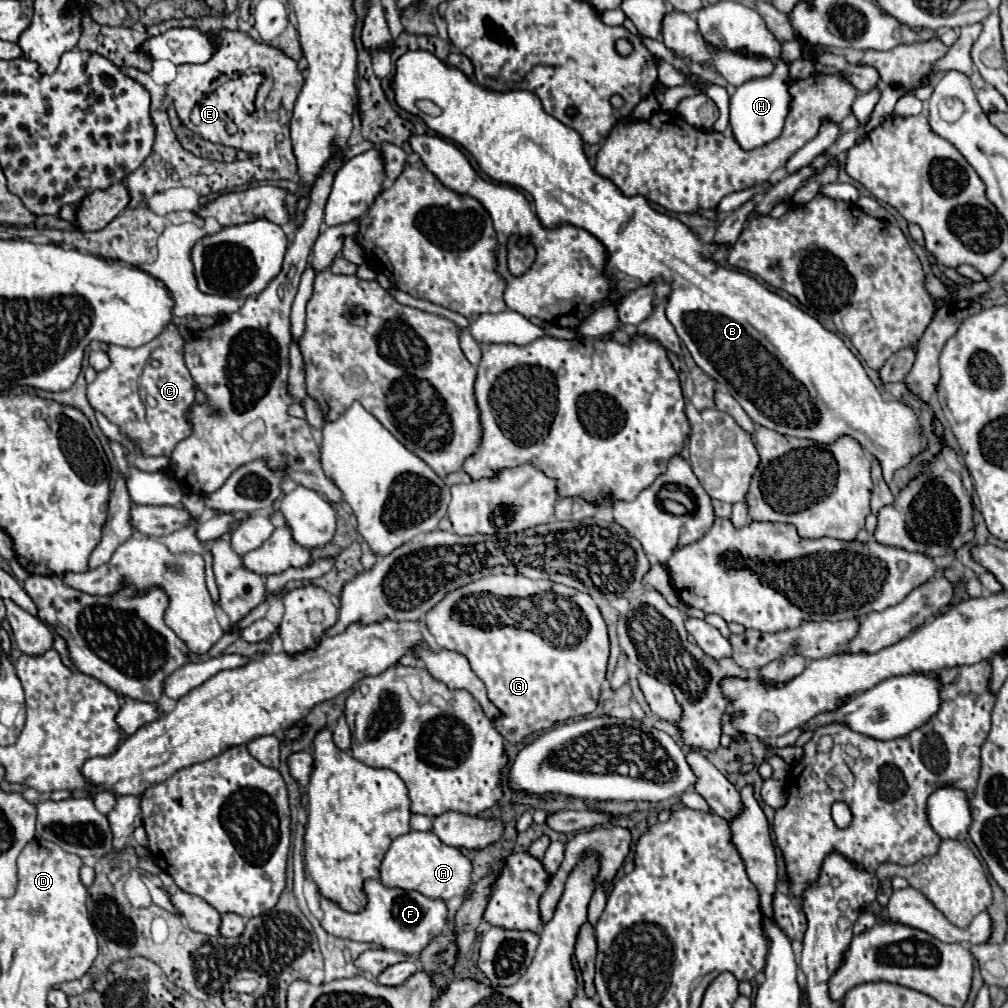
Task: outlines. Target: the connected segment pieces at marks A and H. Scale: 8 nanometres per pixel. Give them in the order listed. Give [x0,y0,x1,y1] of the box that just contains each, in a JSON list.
[[380,831,472,918],[730,39,802,149]]

